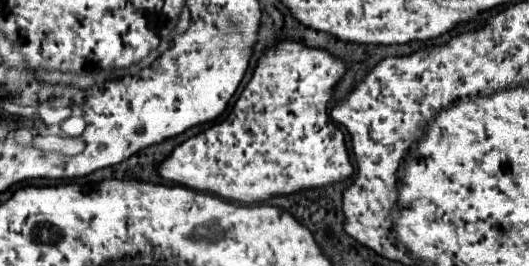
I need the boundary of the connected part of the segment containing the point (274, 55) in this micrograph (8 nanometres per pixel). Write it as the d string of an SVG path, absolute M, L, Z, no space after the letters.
M280 41L262 55L232 113L178 145L158 167L160 175L236 203L266 201L272 195L288 195L350 177L352 165L342 131L326 117L332 87L344 71L344 63L322 49Z

